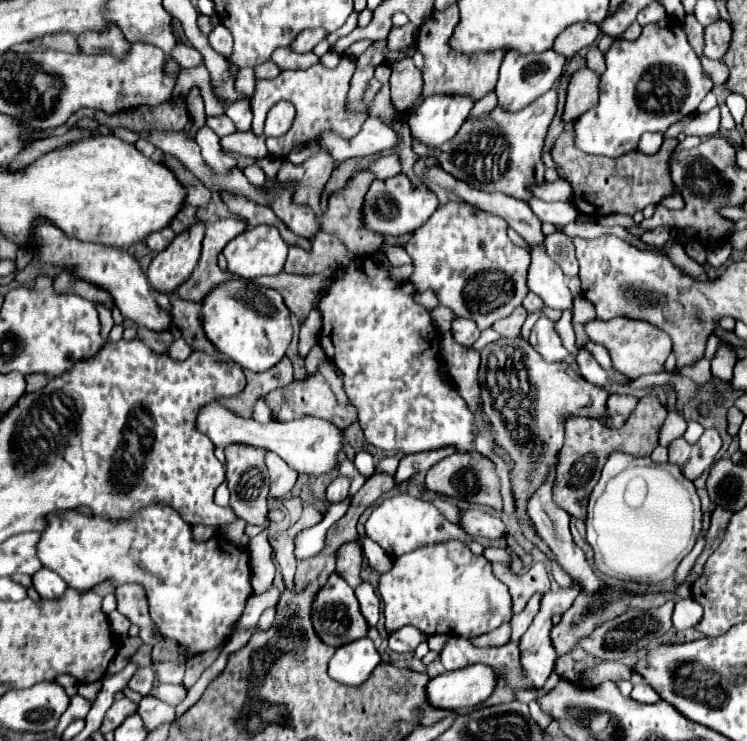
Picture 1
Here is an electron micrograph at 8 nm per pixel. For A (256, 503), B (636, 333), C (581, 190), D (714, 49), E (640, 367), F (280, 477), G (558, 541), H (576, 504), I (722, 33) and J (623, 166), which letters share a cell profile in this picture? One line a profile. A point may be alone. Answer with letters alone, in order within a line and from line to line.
A
B E
C J
D I
F
G
H

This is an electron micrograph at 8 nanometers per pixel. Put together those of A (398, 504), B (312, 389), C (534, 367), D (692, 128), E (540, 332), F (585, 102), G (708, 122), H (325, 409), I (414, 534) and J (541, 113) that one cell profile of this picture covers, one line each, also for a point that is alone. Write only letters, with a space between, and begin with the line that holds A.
A I
B H
C
D G
E
F
J

